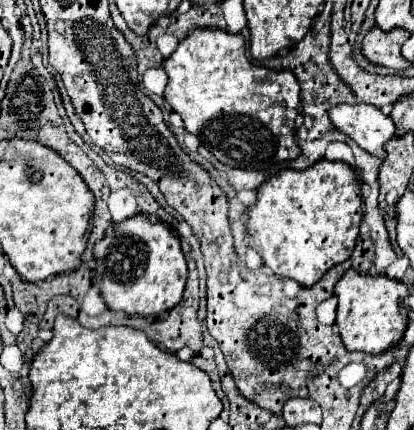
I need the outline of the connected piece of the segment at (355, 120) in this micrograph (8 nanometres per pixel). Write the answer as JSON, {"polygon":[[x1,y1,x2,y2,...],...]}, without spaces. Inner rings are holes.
{"polygon":[[340,104,330,110,332,124,348,134,360,148,384,158,384,144,394,136,394,122,370,104]]}

